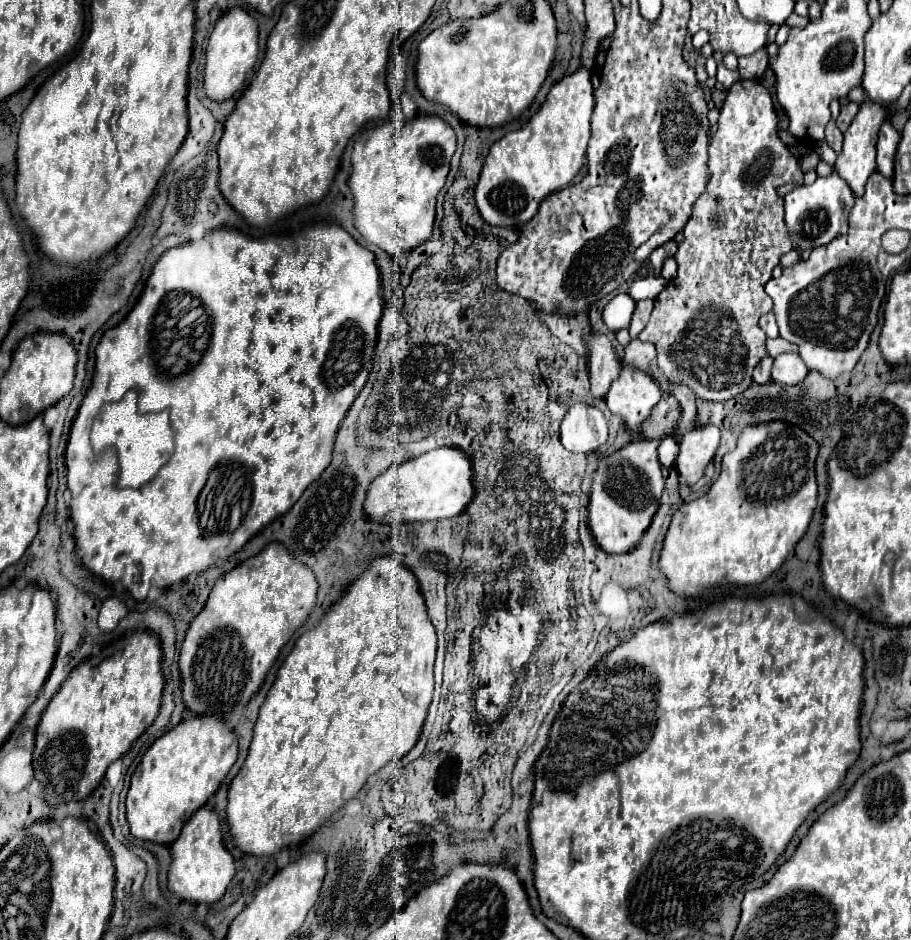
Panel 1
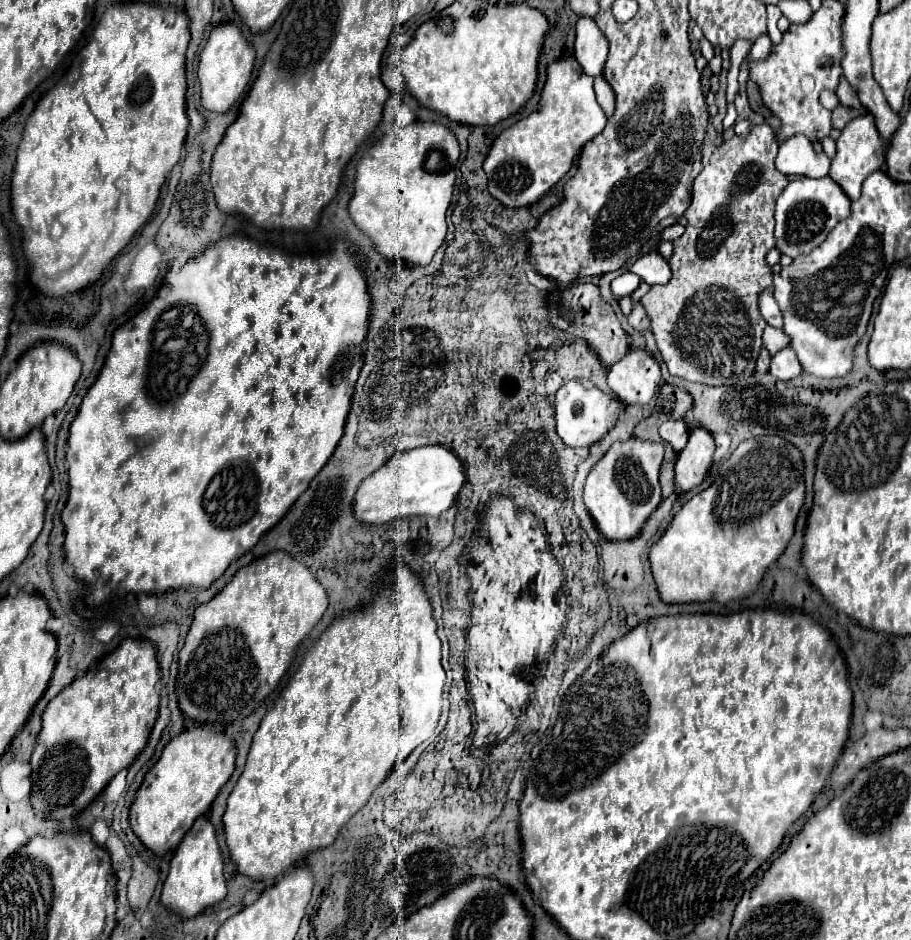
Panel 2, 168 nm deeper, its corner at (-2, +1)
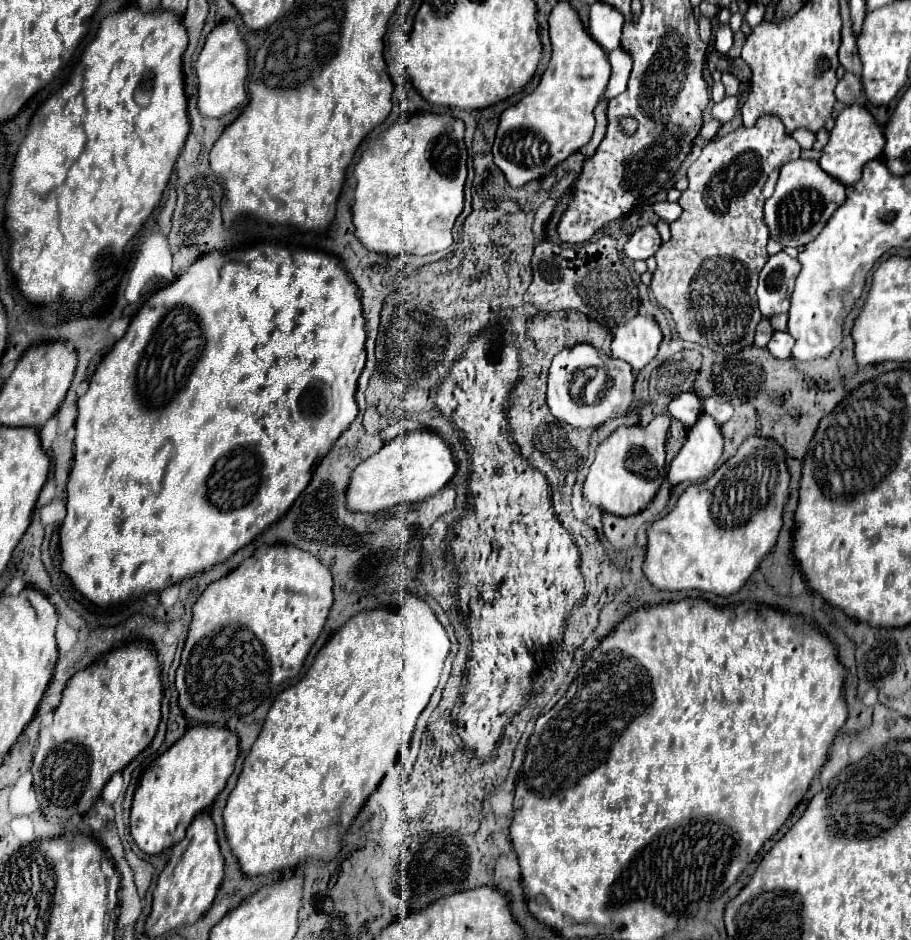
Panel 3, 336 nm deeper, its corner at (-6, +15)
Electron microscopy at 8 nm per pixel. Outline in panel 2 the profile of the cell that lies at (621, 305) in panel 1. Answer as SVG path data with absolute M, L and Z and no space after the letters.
M625 271L623 275L619 275L619 277L613 279L611 289L613 289L615 297L621 299L623 295L633 293L633 291L639 287L639 283L641 283L641 277L639 277L639 275L635 275L635 273L631 273L631 271Z

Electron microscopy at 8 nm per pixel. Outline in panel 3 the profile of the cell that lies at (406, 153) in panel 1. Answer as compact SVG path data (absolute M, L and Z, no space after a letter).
M415 113L397 121L369 143L353 169L357 179L353 223L357 239L371 251L387 255L431 255L451 245L451 229L463 211L463 185L467 179L467 149L463 143L465 123L451 115Z

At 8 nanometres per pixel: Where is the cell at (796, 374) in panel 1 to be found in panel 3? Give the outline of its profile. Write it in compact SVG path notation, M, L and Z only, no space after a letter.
M775 331L773 339L767 345L767 351L771 355L775 355L777 359L789 359L793 345L795 345L795 339L791 337L791 333L787 333L787 331Z

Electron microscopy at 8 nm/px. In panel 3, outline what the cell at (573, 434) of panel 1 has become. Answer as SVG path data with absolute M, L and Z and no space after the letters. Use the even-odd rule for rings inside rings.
M581 343L553 357L549 369L547 405L557 419L569 423L575 429L597 429L605 421L623 417L627 413L627 409L633 403L633 383L635 383L635 375L631 371L631 365L613 359L605 353L599 353L591 345ZM589 383L601 383L597 395L593 395L587 389Z

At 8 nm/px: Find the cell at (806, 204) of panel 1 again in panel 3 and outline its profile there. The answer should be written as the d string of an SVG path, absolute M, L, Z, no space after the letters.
M789 161L781 167L775 193L765 201L765 223L769 225L769 235L783 247L801 249L821 233L829 217L845 203L845 199L845 185L835 177L829 177L817 161Z

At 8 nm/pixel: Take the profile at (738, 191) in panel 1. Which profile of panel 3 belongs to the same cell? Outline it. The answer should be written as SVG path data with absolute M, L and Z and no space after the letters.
M763 115L751 129L741 125L729 135L709 141L701 157L689 167L689 189L679 197L683 213L671 223L669 243L661 245L655 253L657 271L649 285L657 305L671 313L679 339L697 343L715 353L739 353L739 349L753 345L757 325L763 319L755 297L755 281L769 257L765 251L769 229L763 221L763 205L777 185L781 165L799 159L799 151L799 143L785 133L783 123L777 117Z

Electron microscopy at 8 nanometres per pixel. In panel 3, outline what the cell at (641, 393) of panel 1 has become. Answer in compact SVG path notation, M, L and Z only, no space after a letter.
M635 315L631 321L619 325L613 333L611 355L615 359L627 361L635 373L639 373L647 363L651 363L659 351L661 329L651 317Z

